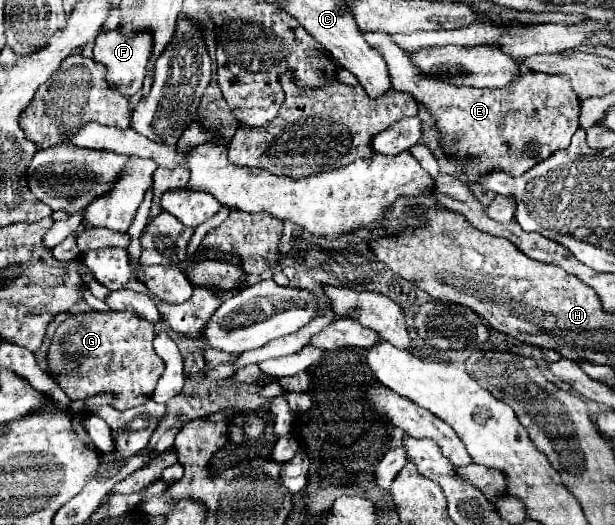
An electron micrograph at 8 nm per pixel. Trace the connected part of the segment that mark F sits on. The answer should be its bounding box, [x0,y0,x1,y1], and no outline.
[94,28,154,96]

